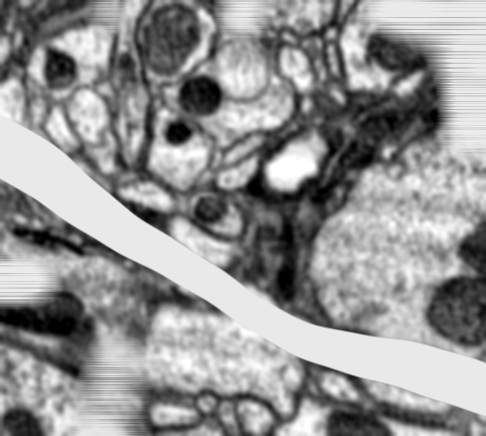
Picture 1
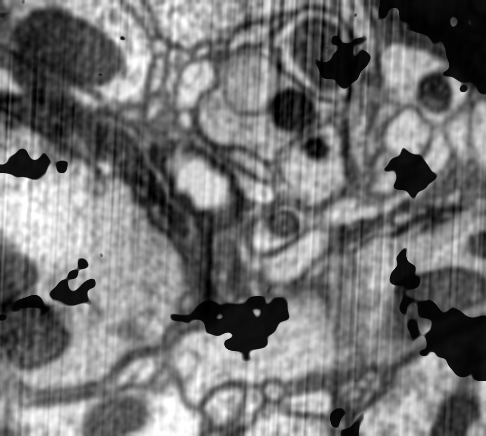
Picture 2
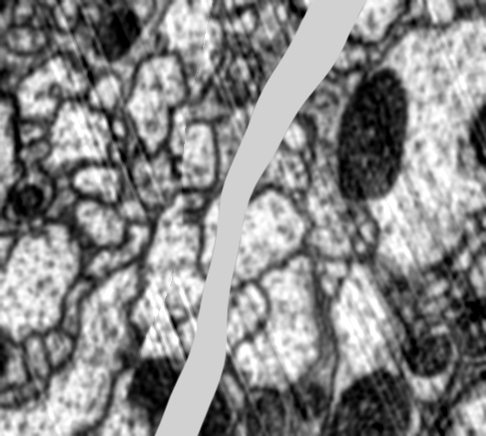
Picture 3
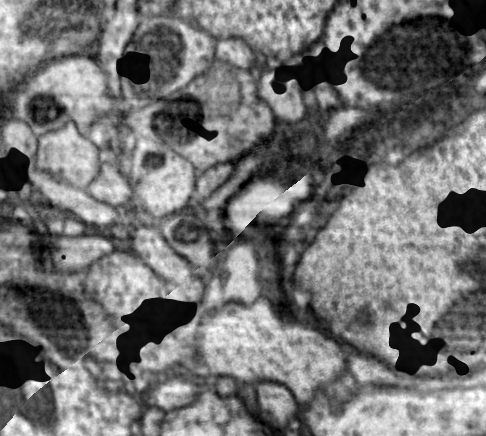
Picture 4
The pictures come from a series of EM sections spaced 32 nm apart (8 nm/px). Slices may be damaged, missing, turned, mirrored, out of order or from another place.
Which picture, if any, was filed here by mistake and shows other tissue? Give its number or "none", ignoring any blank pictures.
3

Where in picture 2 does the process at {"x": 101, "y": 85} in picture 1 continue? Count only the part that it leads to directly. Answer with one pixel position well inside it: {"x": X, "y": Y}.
{"x": 385, "y": 111}

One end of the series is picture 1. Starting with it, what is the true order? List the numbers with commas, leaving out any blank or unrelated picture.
1, 2, 4

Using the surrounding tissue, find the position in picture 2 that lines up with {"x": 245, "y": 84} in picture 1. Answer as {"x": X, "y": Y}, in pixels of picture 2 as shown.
{"x": 246, "y": 98}

